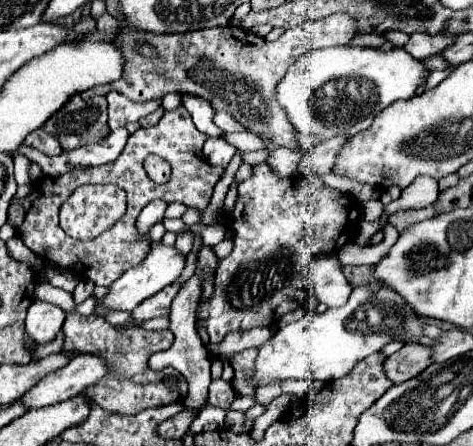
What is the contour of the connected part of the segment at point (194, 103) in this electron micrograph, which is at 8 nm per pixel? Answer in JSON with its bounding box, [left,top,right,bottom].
[182,93,222,137]

